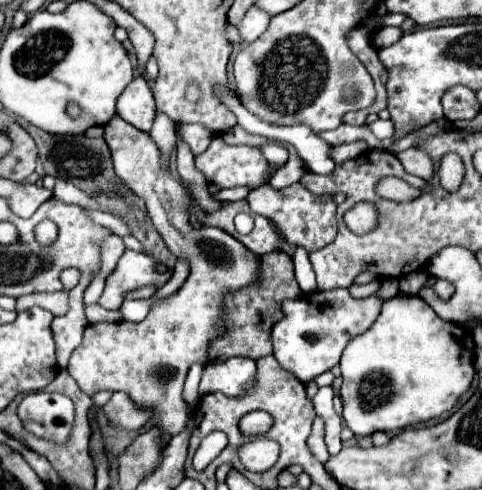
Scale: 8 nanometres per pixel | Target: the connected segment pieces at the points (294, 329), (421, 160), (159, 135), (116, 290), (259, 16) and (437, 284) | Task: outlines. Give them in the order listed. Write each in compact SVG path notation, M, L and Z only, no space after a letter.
M347 288L325 292L317 290L311 294L303 294L295 300L283 300L283 318L275 322L271 332L273 354L277 362L285 370L291 370L291 374L295 374L301 382L311 382L315 376L339 364L341 352L347 342L373 326L383 302L385 300L377 294L367 298L353 298Z
M409 148L405 152L399 152L397 158L401 160L403 168L409 174L415 174L415 176L427 180L427 182L433 176L433 160L431 160L431 156L427 152L423 152L419 148Z
M155 110L151 136L153 136L153 140L157 142L157 146L159 146L161 154L163 154L163 162L169 162L169 152L175 146L175 126L173 126L173 120L167 114Z
M127 248L119 258L117 268L105 280L105 290L99 298L99 306L117 310L123 304L123 296L127 292L139 290L143 286L161 288L167 282L167 274L159 274L155 264L157 262L147 254Z
M251 8L245 18L237 24L237 30L239 30L239 36L241 36L241 46L247 46L251 44L255 38L259 38L259 34L263 34L263 28L267 28L269 24L269 14L265 14L263 10L257 10L257 8Z
M437 278L433 284L431 284L431 288L443 298L443 300L447 300L451 294L453 294L453 290L455 290L455 286L453 286L453 282L449 282L449 280L443 280L443 278Z

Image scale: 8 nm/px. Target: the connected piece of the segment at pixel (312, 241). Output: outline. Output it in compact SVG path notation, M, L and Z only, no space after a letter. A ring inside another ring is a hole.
M295 182L283 190L275 190L269 184L259 186L259 188L251 190L251 194L247 196L247 202L255 214L271 218L271 222L277 226L279 234L283 236L283 240L287 244L301 246L307 252L315 252L315 250L327 246L329 242L333 242L333 238L337 234L337 228L335 228L337 204L331 200L329 194L315 196L307 188L303 188L299 182Z

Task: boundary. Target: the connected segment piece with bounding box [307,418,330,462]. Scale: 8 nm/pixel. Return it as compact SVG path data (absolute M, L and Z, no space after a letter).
M315 418L311 436L309 436L309 440L307 440L307 446L309 446L311 454L313 454L319 462L327 462L330 454L327 452L327 448L325 448L325 442L323 442L323 420L321 420L321 418Z

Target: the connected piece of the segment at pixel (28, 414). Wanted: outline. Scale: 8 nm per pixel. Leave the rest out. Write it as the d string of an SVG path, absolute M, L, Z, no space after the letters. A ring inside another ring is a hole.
M29 392L17 406L17 416L35 436L63 442L73 426L73 402L63 394Z

